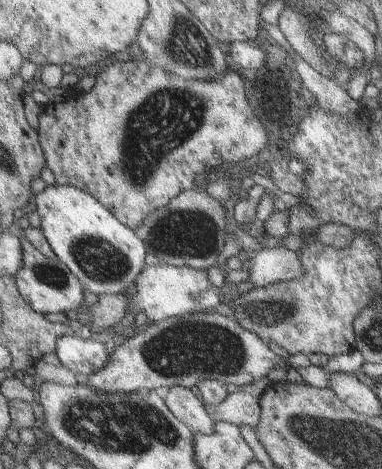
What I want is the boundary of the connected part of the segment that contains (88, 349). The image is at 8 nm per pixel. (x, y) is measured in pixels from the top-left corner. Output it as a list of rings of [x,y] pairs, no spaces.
[[[75,334],[64,335],[57,340],[56,354],[70,371],[88,377],[102,370],[110,356],[104,344]]]

